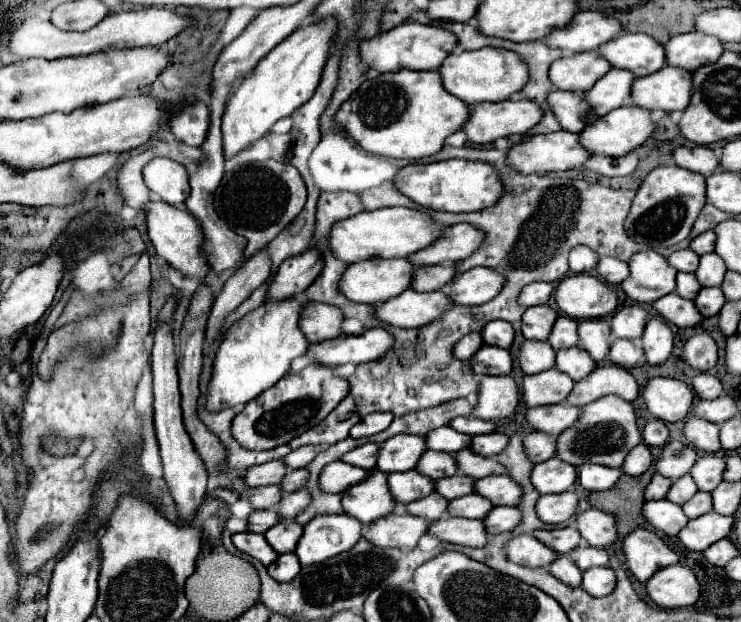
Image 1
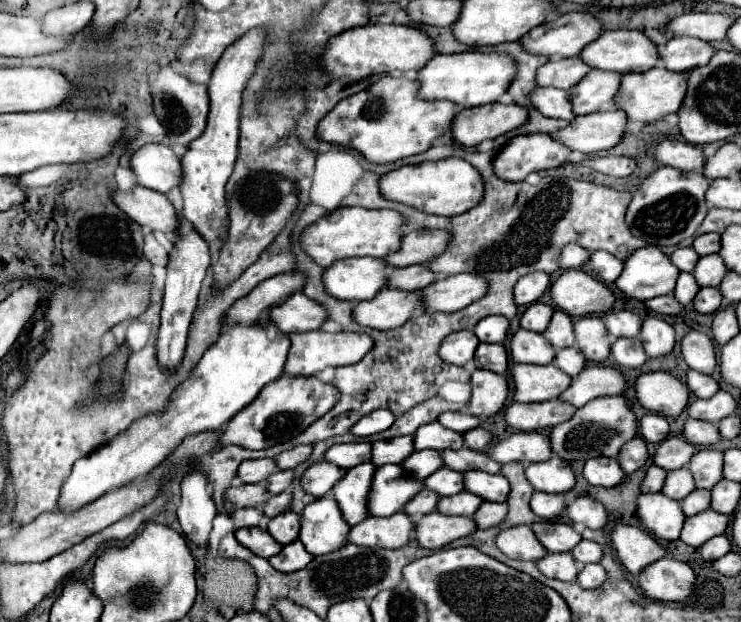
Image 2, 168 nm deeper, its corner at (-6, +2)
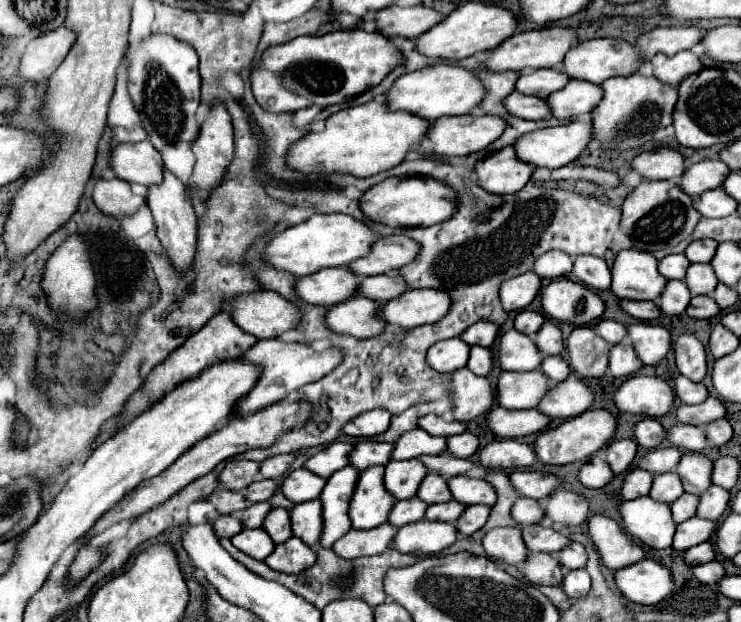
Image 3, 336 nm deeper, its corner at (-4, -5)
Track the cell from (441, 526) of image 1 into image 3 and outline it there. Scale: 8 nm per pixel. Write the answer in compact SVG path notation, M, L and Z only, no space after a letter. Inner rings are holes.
M415 521L397 529L393 547L411 555L435 555L457 541L459 531L453 523L441 521Z

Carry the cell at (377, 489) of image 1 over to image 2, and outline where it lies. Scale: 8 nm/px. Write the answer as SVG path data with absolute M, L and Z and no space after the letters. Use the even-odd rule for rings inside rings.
M365 462L345 470L339 484L333 486L333 498L337 500L341 514L349 526L355 526L367 518L367 494L373 474L375 466Z

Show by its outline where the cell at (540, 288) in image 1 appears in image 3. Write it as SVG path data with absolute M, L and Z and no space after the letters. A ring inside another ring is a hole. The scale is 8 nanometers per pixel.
M523 273L515 279L507 279L501 285L501 303L505 311L523 311L539 293L541 279L535 273Z

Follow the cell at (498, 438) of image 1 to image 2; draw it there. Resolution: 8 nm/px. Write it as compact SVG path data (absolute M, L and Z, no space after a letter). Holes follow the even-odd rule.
M473 428L463 434L463 440L465 440L465 446L469 446L471 450L483 450L483 446L487 446L493 440L493 436L483 428Z

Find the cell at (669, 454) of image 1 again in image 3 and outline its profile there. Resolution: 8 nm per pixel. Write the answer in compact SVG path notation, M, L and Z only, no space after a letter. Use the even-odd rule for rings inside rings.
M657 447L651 449L643 459L639 459L639 467L653 475L661 475L667 471L675 471L681 455L683 453L677 447Z

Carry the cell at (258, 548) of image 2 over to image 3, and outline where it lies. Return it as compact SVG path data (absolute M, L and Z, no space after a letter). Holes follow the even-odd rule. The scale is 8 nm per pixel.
M243 529L231 541L239 551L257 561L265 561L275 551L275 543L271 543L271 537L263 529Z

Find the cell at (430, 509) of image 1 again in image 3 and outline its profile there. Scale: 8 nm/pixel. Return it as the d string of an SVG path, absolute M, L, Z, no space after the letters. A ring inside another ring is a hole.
M419 497L397 501L389 513L389 523L395 527L403 527L409 523L421 521L421 519L425 519L427 507L429 507L429 503L423 503Z

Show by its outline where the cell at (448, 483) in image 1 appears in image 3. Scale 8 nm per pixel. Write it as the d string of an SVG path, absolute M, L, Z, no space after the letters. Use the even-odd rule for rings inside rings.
M429 473L423 481L421 481L421 487L417 491L417 497L423 499L425 503L443 503L443 501L451 501L453 495L449 491L449 485L447 485L447 479L443 479L441 475L437 473Z

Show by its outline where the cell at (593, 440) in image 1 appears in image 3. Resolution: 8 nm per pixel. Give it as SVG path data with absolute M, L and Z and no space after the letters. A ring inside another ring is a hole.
M591 409L591 411L585 411L583 415L567 419L565 423L561 423L555 429L543 431L537 437L537 441L533 443L533 447L535 447L537 457L545 465L567 465L567 463L575 463L575 461L585 461L599 449L607 447L611 443L611 439L615 437L615 431L617 431L615 415L611 415L607 409Z

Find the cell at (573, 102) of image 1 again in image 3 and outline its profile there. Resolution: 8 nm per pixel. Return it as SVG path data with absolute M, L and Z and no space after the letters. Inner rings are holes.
M513 91L507 99L505 99L505 107L511 115L521 117L521 119L531 119L531 121L539 121L539 119L549 119L551 115L551 107L547 105L545 99L539 97L527 97L519 91Z

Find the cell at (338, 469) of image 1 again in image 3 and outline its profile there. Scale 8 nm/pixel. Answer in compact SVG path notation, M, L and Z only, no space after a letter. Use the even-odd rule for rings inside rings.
M297 469L297 471L291 471L289 477L285 479L283 493L293 503L305 503L305 501L319 499L323 487L325 487L323 477L307 471L307 469Z

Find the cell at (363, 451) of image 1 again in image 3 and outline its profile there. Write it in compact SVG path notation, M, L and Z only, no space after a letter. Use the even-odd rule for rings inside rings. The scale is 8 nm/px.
M339 441L331 443L329 447L321 449L317 455L309 457L305 467L323 479L329 479L331 473L335 473L351 463L349 461L351 451L353 451L351 443L339 443Z

